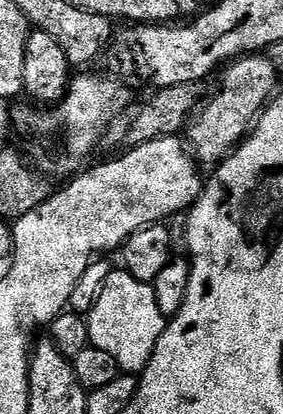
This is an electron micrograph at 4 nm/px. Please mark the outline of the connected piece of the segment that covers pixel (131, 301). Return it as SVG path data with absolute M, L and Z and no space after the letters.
M113 269L103 281L103 293L99 293L99 301L95 301L89 311L87 322L92 346L115 357L122 372L140 373L151 361L155 345L159 345L159 337L165 332L167 317L159 309L159 301L155 301L152 283L144 283L131 277L127 270Z

